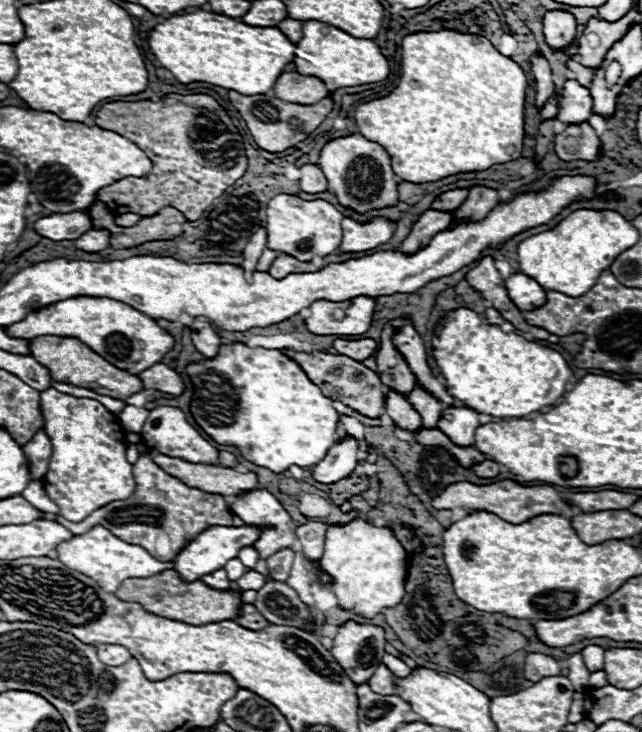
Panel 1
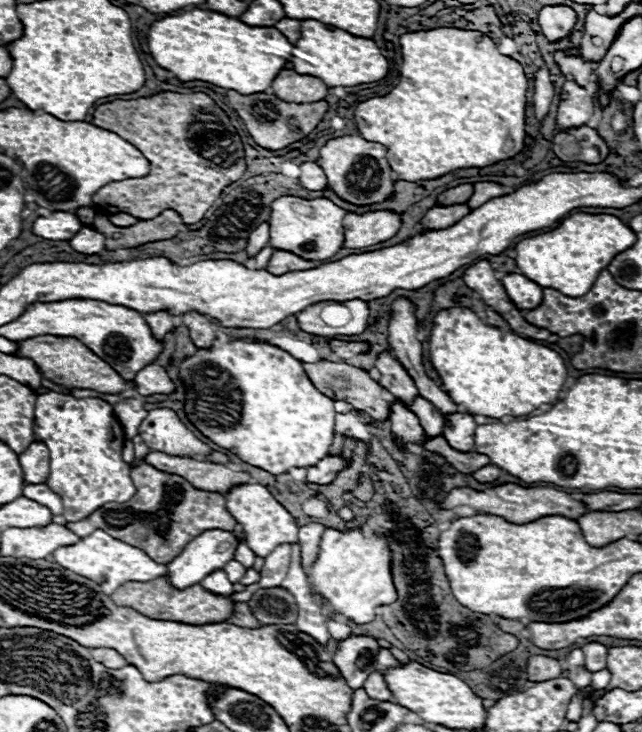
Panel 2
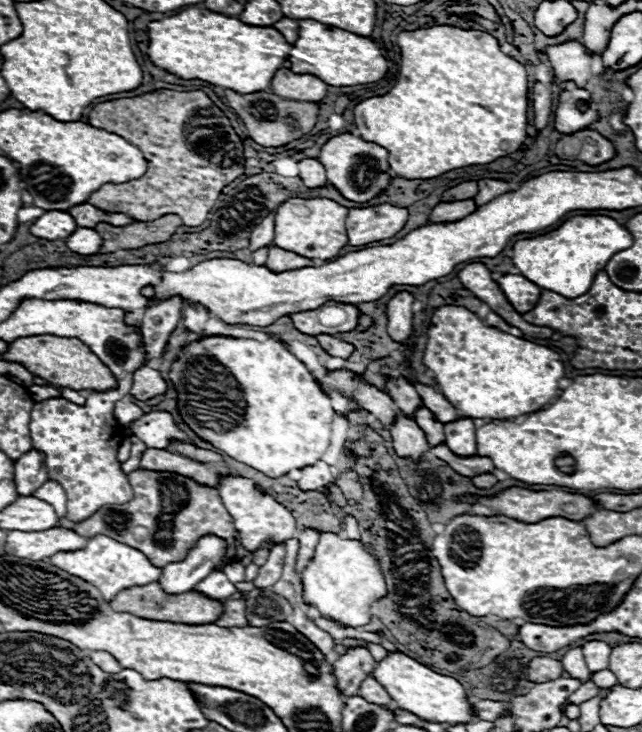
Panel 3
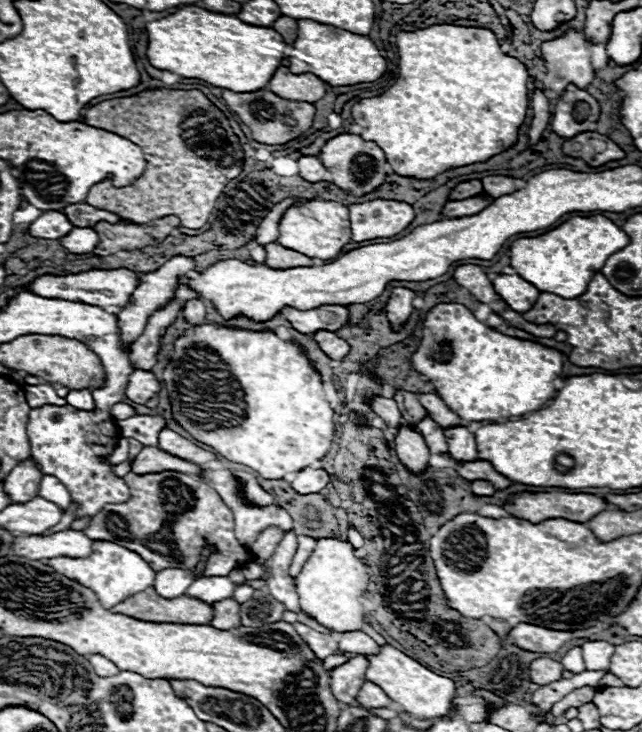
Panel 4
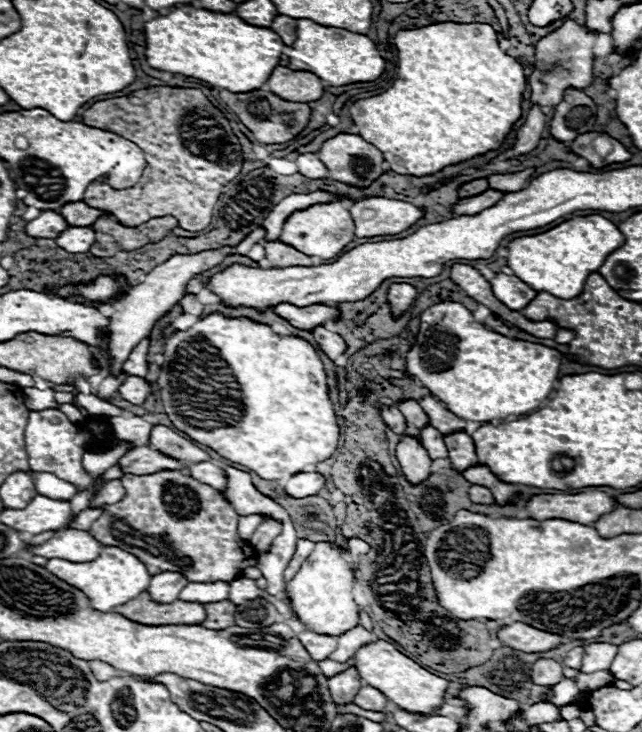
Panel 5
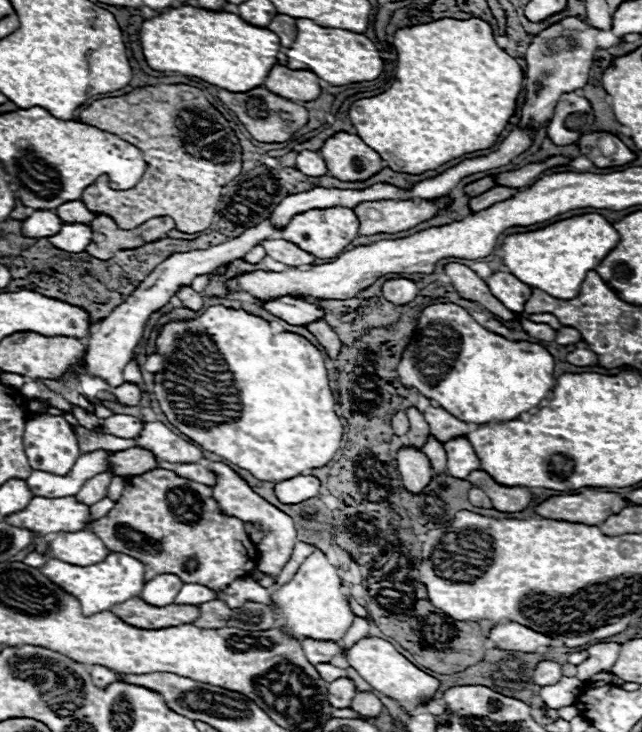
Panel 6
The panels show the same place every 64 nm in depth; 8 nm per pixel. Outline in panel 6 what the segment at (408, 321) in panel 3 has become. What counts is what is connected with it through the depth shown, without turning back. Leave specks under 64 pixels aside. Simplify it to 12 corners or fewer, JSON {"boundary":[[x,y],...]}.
{"boundary":[[406,278],[382,284],[388,302],[400,306],[418,296],[418,286]]}

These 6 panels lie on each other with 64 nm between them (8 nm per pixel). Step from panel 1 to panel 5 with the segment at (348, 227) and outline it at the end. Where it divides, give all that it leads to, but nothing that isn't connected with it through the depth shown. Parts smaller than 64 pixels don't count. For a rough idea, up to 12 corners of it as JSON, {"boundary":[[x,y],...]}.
{"boundary":[[364,198],[348,206],[356,238],[408,230],[424,212],[410,202]]}

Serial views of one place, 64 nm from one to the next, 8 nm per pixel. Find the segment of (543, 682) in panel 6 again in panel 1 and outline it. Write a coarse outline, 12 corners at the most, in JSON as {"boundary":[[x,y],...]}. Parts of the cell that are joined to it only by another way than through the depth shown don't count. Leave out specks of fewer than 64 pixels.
{"boundary":[[530,654],[524,662],[526,680],[560,676],[550,656]]}

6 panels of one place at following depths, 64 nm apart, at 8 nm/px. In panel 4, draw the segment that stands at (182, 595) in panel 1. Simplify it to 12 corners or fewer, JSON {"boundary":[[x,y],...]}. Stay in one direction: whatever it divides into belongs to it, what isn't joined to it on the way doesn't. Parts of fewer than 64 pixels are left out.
{"boundary":[[146,588],[112,612],[146,622],[208,624],[212,606]]}

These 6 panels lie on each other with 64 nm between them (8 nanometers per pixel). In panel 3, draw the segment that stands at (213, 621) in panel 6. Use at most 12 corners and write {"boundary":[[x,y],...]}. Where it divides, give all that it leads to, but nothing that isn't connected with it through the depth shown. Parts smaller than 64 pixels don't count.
{"boundary":[[224,600],[214,622],[222,628],[244,626],[244,600]]}

